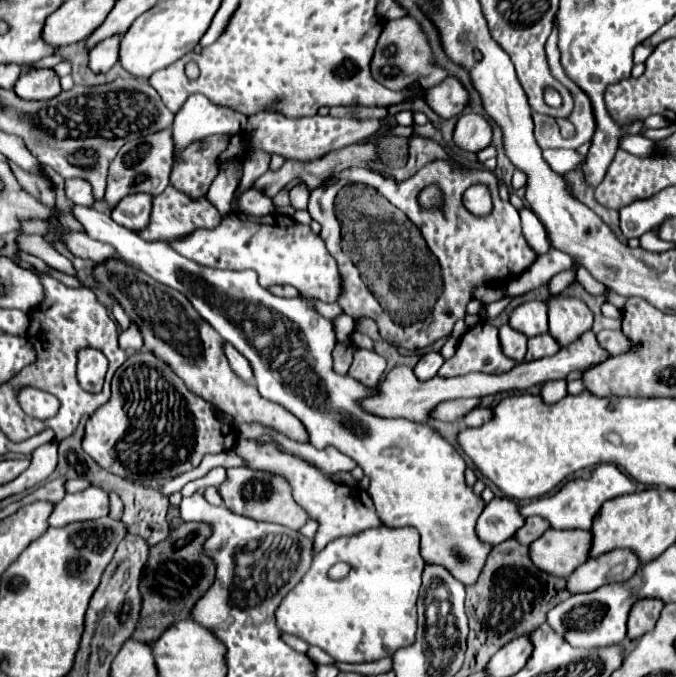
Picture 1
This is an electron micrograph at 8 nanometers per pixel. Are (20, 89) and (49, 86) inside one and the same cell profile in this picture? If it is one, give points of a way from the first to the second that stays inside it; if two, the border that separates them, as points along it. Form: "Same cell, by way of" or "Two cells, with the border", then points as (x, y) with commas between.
Same cell, by way of (34, 80)

